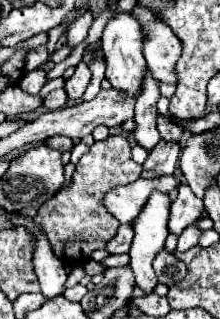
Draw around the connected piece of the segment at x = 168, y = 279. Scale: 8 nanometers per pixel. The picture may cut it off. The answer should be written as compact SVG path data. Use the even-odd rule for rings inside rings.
M160 249L154 257L154 271L156 271L160 283L170 287L170 285L174 285L176 281L180 281L188 275L188 265L184 261L176 259L174 253Z

